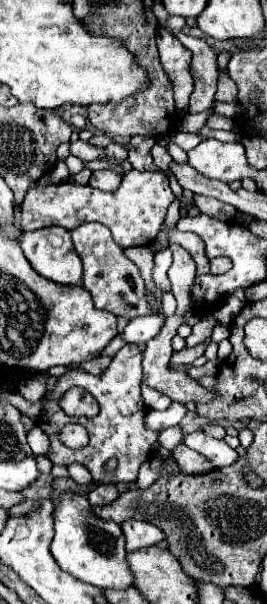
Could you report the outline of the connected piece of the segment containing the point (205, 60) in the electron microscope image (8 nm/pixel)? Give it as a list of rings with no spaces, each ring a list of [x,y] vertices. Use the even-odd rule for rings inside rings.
[[[173,32],[173,34],[187,50],[193,52],[191,66],[195,68],[195,74],[193,74],[195,90],[191,94],[189,114],[199,114],[199,112],[211,108],[213,96],[217,92],[217,78],[219,78],[217,56],[215,56],[213,48],[205,40],[187,36],[183,32]]]

